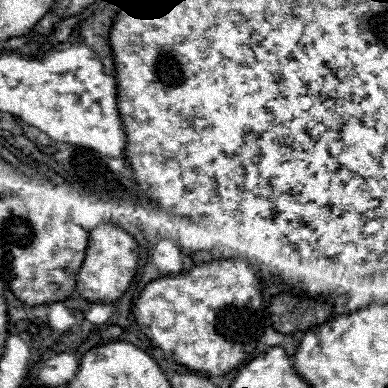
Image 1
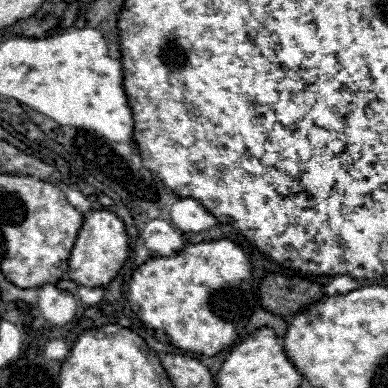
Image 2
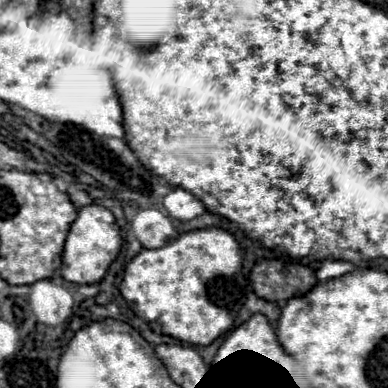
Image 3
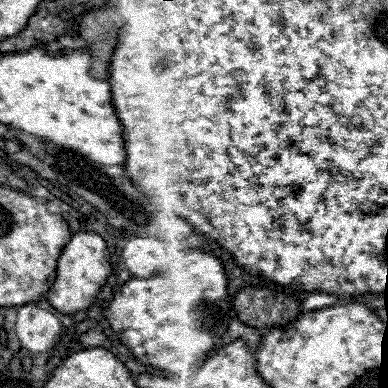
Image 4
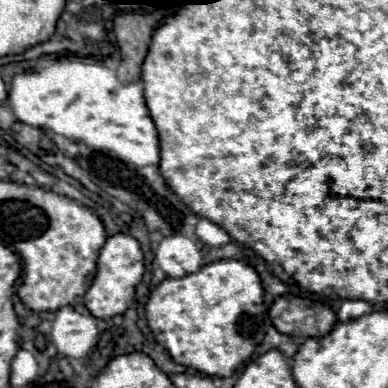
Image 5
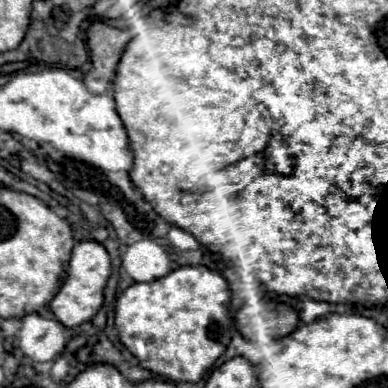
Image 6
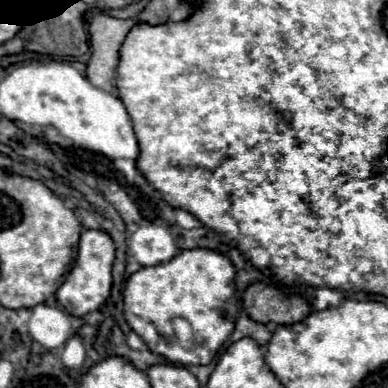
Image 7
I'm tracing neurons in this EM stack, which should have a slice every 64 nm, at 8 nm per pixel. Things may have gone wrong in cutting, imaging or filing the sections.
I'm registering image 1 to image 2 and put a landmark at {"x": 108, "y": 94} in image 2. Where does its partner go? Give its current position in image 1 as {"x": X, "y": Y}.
{"x": 104, "y": 112}

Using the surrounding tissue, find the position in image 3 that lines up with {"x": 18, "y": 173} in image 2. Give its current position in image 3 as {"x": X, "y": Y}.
{"x": 6, "y": 168}

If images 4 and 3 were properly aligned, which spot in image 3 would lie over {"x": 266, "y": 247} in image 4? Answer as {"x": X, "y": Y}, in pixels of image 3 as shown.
{"x": 277, "y": 223}

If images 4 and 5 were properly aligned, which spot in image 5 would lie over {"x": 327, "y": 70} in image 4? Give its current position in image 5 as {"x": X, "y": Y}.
{"x": 358, "y": 74}

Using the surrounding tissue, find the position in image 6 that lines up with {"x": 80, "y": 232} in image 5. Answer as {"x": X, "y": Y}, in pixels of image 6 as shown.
{"x": 48, "y": 235}

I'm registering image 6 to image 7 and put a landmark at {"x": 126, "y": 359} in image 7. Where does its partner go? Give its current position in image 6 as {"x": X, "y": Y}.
{"x": 115, "y": 376}

